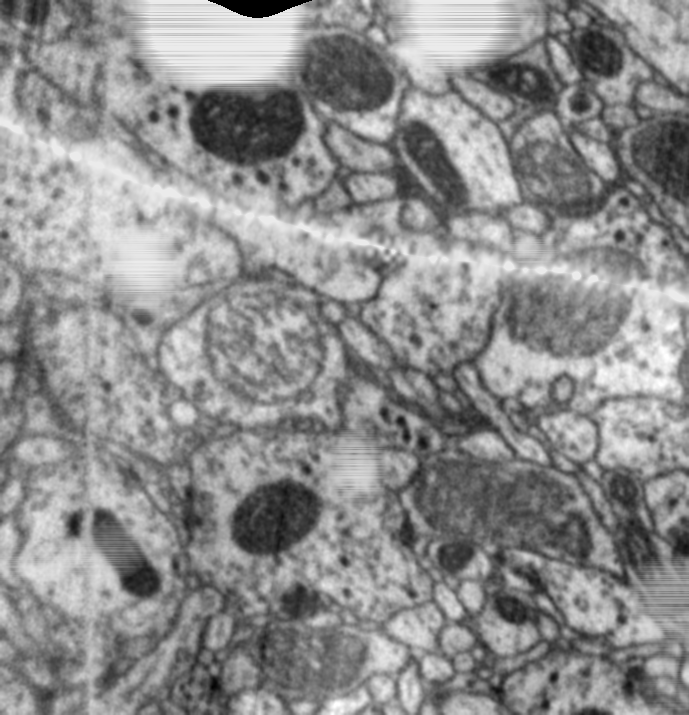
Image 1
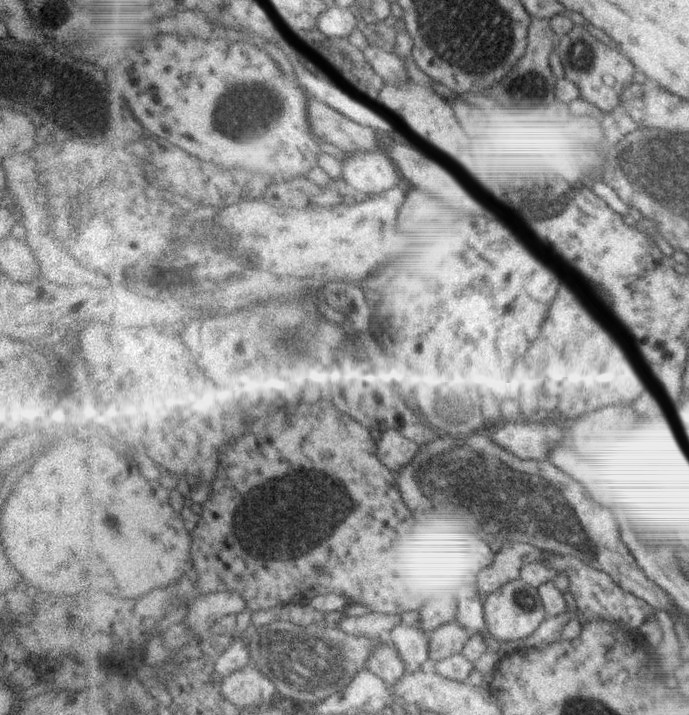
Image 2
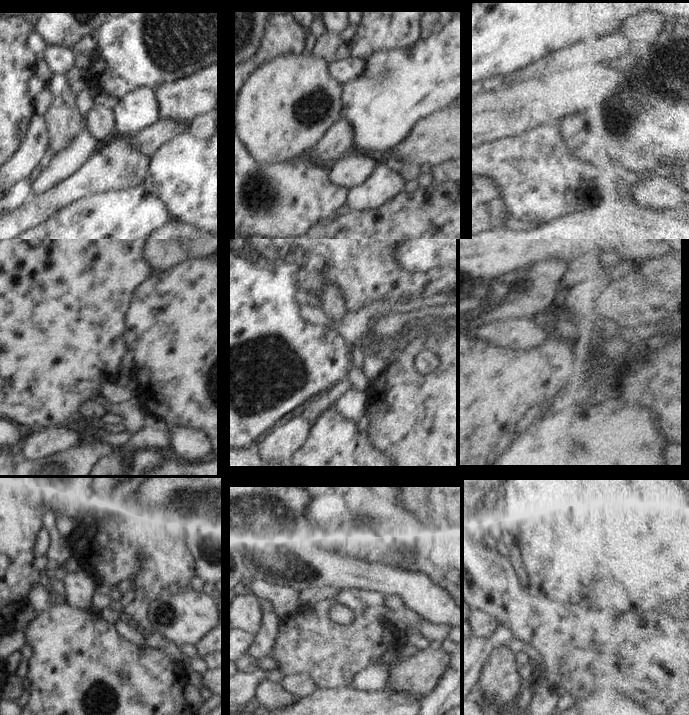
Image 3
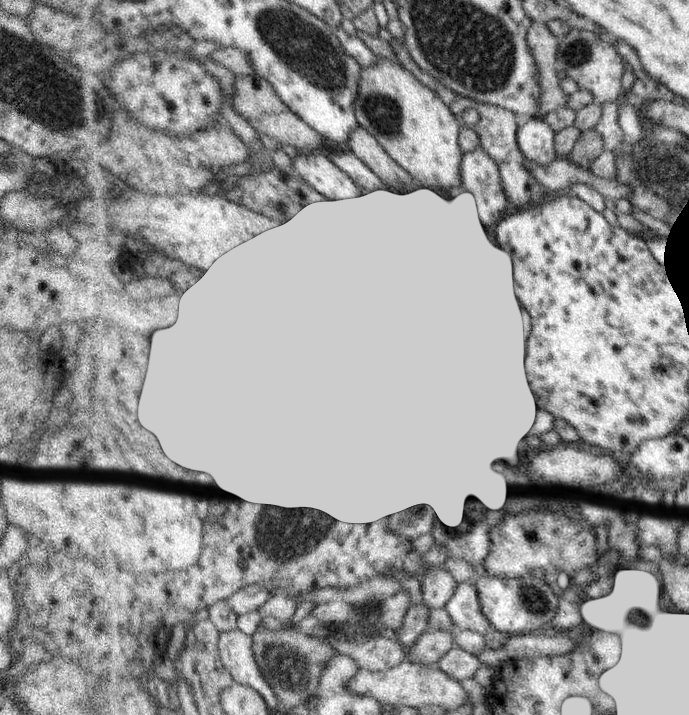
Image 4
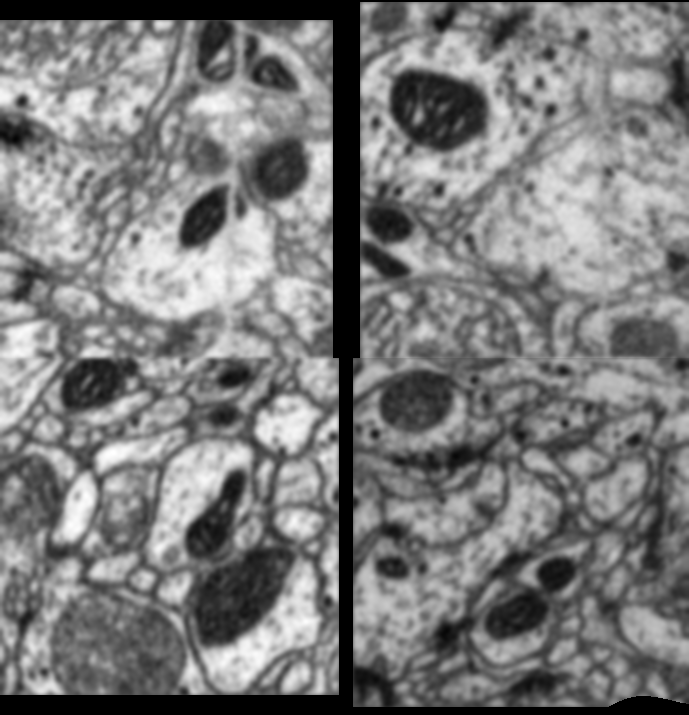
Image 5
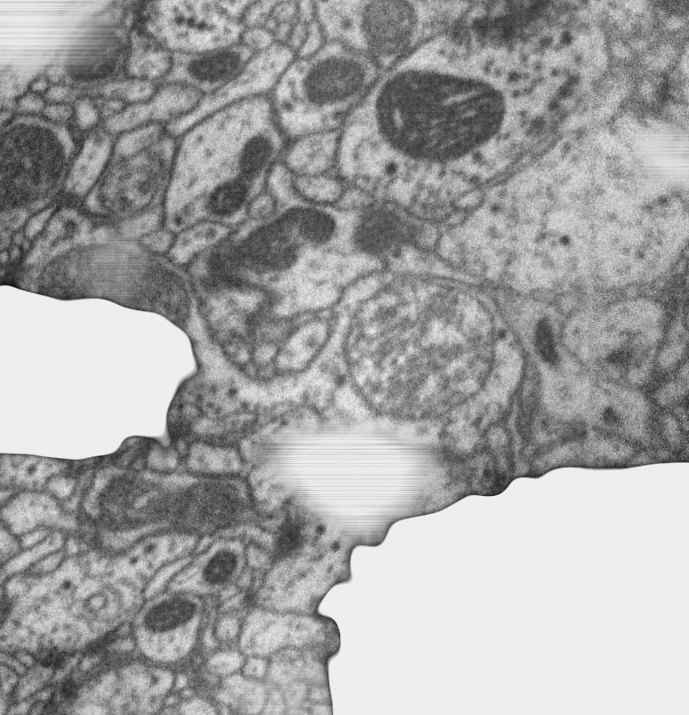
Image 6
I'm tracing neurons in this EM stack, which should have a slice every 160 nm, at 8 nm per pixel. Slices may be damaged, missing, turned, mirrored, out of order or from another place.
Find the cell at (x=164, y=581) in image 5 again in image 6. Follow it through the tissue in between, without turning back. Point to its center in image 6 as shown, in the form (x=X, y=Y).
(x=205, y=236)

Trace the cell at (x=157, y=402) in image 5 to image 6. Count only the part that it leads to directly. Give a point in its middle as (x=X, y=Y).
(x=168, y=103)

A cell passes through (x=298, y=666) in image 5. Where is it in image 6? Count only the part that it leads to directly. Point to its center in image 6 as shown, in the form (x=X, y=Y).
(x=300, y=348)

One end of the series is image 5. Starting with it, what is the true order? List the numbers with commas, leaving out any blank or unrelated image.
5, 6, 1, 2, 4, 3

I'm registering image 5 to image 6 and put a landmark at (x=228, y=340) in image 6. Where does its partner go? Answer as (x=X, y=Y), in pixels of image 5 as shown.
(x=223, y=686)

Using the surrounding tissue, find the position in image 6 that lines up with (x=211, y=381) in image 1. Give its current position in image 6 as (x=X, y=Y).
(x=468, y=383)

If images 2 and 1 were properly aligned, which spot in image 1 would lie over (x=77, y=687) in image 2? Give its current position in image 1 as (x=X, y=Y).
(x=74, y=688)

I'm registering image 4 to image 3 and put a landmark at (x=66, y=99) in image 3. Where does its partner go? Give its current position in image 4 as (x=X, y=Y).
(x=587, y=126)

